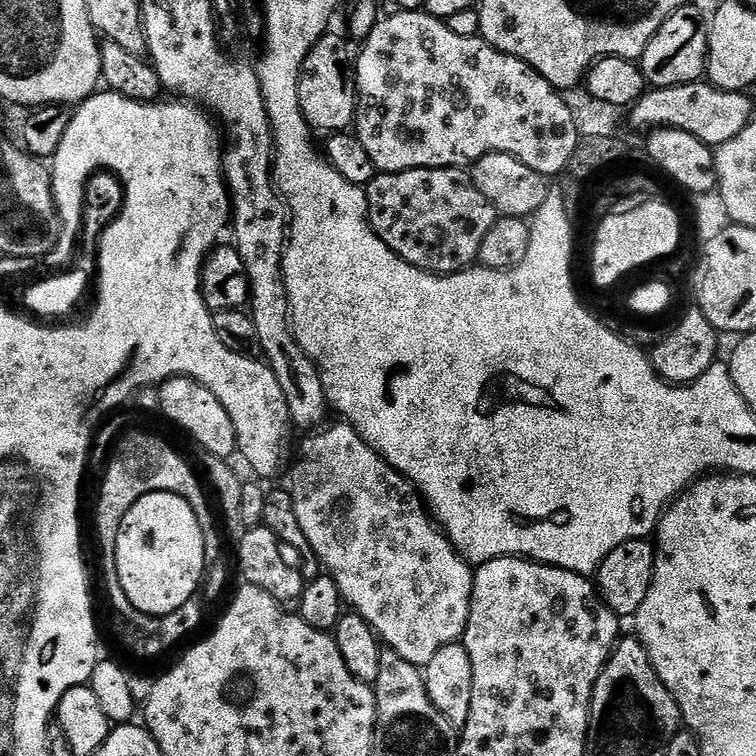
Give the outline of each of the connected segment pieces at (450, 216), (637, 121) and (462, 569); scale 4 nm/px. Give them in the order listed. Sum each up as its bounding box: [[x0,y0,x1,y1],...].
[[366,168,498,276],[630,82,754,146],[290,423,473,666]]

